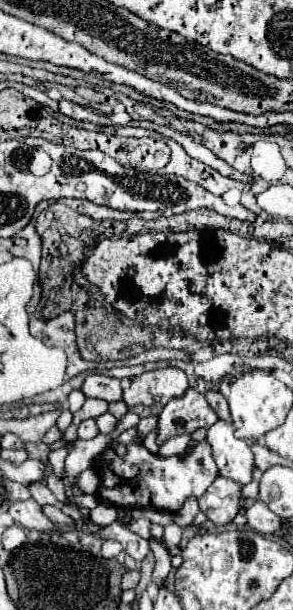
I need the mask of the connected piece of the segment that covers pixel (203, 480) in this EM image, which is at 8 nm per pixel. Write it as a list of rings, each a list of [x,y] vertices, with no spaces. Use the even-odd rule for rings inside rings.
[[[129,429],[117,437],[115,443],[125,443],[127,445],[127,455],[117,457],[113,451],[113,445],[105,449],[99,457],[101,463],[101,491],[109,489],[109,493],[99,493],[105,503],[113,503],[115,507],[151,507],[151,509],[165,509],[165,511],[179,511],[185,503],[187,497],[195,495],[201,497],[207,487],[215,481],[217,477],[217,465],[211,457],[211,447],[207,441],[201,441],[195,445],[193,453],[189,453],[183,461],[179,455],[163,459],[153,453],[149,453],[139,441],[137,441],[137,431]]]

